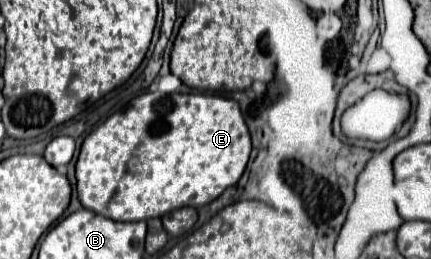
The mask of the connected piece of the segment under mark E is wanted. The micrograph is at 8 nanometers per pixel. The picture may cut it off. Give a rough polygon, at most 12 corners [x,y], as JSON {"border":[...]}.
{"border":[[161,92],[123,112],[129,160],[77,164],[117,222],[213,202],[241,178],[239,104]]}

